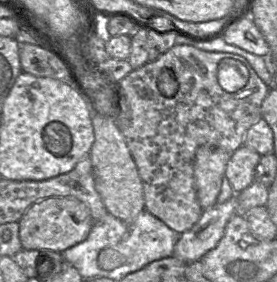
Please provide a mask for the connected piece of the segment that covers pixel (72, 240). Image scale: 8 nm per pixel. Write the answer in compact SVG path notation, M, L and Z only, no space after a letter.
M50 197L31 205L18 223L22 249L63 252L84 241L94 221L87 206L80 200L74 197Z

